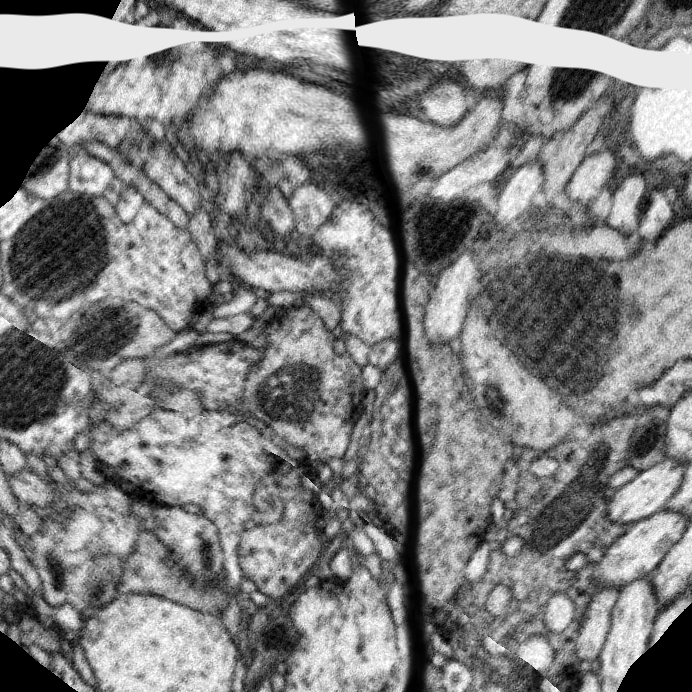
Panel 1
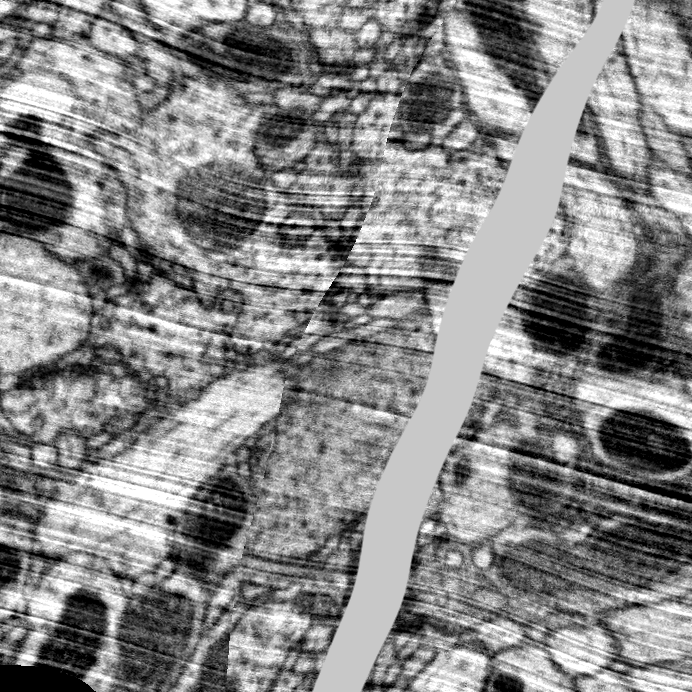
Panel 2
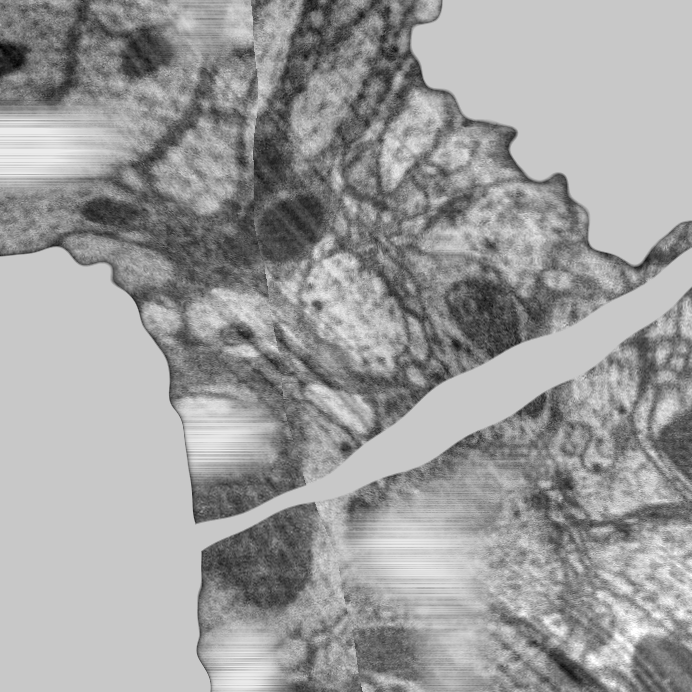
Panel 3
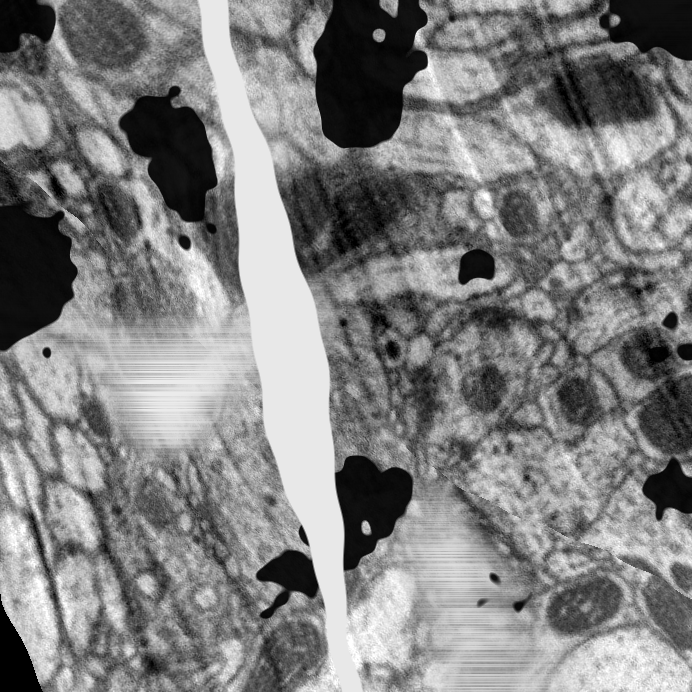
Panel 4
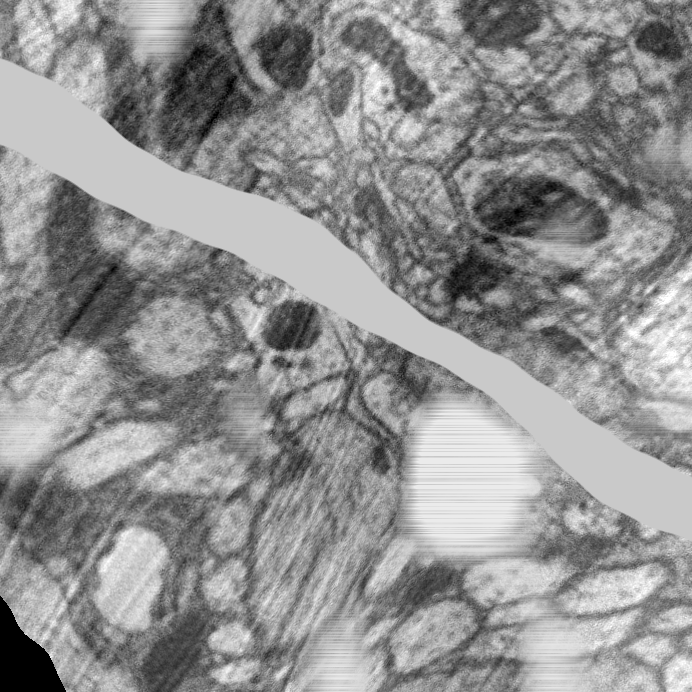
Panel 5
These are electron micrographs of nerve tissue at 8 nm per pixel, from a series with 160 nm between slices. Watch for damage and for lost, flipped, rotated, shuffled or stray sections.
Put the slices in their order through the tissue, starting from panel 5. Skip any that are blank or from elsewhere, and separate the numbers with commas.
5, 3, 1, 4, 2

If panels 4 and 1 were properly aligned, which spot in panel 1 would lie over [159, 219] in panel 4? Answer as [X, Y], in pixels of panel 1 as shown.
[543, 216]

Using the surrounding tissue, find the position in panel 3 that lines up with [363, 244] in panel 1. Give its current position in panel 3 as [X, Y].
[332, 283]

